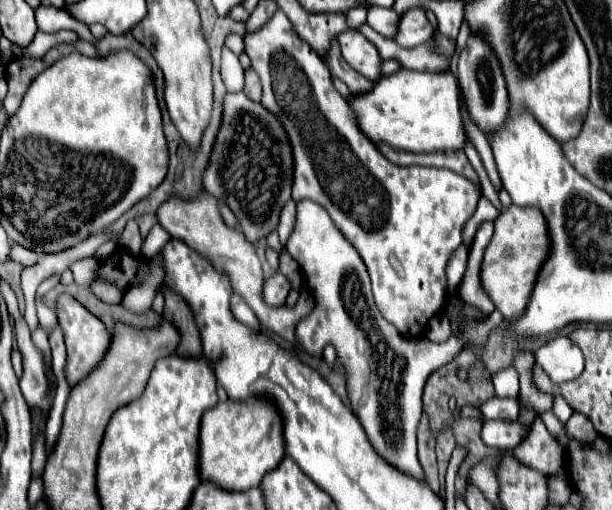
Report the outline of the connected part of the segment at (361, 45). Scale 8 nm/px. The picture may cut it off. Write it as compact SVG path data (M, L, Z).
M348 29L348 31L340 33L338 43L340 43L340 51L344 55L344 61L352 69L362 73L366 79L372 79L372 81L380 79L382 59L378 55L376 47L360 31Z

